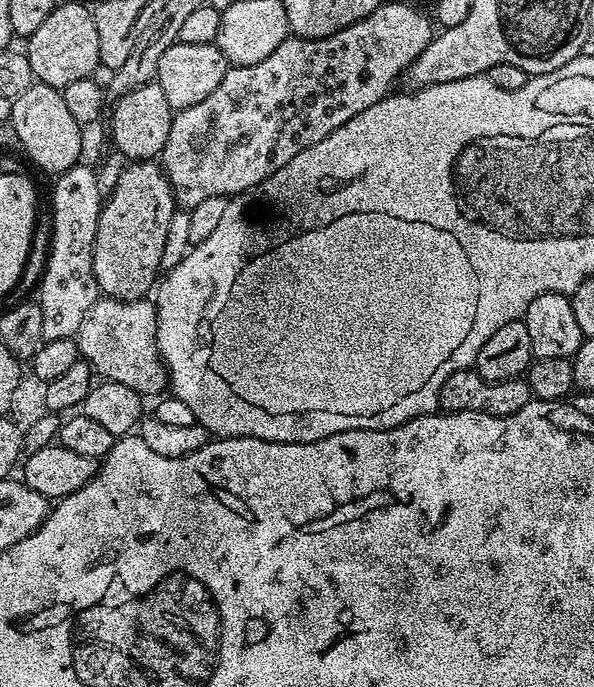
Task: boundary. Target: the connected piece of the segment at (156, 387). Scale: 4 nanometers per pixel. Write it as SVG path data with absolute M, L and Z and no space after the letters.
M101 298L88 311L88 316L74 339L80 348L81 357L91 364L93 373L99 377L122 382L122 386L130 386L141 394L163 393L169 387L170 377L160 355L158 326L157 307L151 299Z

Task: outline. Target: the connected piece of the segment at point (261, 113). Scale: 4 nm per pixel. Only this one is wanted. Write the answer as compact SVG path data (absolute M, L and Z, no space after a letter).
M382 2L366 18L354 22L346 30L340 30L338 34L332 34L318 40L303 40L301 36L289 35L288 39L284 40L262 62L250 66L229 67L226 78L222 78L222 82L218 82L218 86L214 90L214 94L210 94L210 98L202 98L202 102L198 102L198 106L179 109L172 117L170 138L166 138L166 146L162 153L162 167L164 173L168 175L168 179L172 182L172 193L176 196L177 205L181 209L191 210L196 208L199 203L215 196L240 198L259 188L279 168L286 166L286 162L290 162L290 158L294 158L302 150L322 142L322 138L326 138L331 132L338 130L338 126L350 122L350 118L362 114L362 110L374 106L379 100L383 100L385 96L389 95L393 91L392 83L403 77L405 70L418 58L418 54L422 54L422 50L426 50L426 46L431 42L433 35L433 21L431 19L428 21L414 5Z

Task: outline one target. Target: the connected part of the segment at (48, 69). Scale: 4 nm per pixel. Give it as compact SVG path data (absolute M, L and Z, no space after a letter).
M57 3L50 18L46 18L46 22L42 22L42 26L38 26L38 30L27 37L26 55L32 75L39 83L63 90L70 86L70 82L91 77L101 63L98 54L98 26L94 26L92 14L93 9L84 4Z

